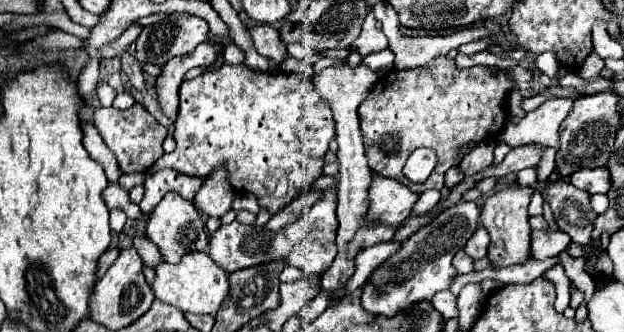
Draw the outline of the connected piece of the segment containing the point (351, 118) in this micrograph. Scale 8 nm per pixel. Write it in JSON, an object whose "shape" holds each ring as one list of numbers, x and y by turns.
{"shape":[[337,58,333,66,325,68,323,72,315,74,311,80,315,84,315,90,319,94,323,94,323,100,329,104,329,108,333,110,333,120,337,124,337,158,339,158,339,188,337,188,337,218,339,218,339,230,337,230,337,256,331,264,331,268,327,272,321,274,321,288,329,290,333,294,333,300,339,300,345,292,345,284,351,278,353,270,355,270,355,254,359,248,369,248,373,244,379,242,387,242,393,238,395,228,391,226,373,226,373,228,365,228,361,218,365,214,365,200,367,200,367,188,371,182,371,168,367,166,367,158,365,158,365,150,363,150,363,136,361,136,361,128,359,128,359,104,367,98,367,94,371,92,371,88,377,82,377,72,367,68,367,66,349,66,349,62,345,58]]}

